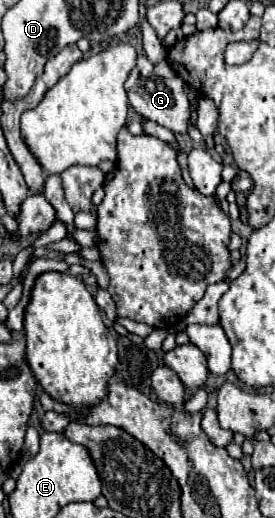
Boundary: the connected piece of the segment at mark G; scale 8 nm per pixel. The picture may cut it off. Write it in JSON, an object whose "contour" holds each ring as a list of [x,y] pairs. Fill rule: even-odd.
{"contour":[[[140,53],[136,59],[136,67],[130,71],[124,83],[124,89],[126,89],[130,105],[134,107],[138,115],[158,125],[164,125],[166,129],[174,133],[186,133],[188,121],[190,121],[190,103],[184,93],[184,81],[180,81],[180,77],[164,79],[164,77],[154,75],[154,63],[150,63],[148,57]]]}

